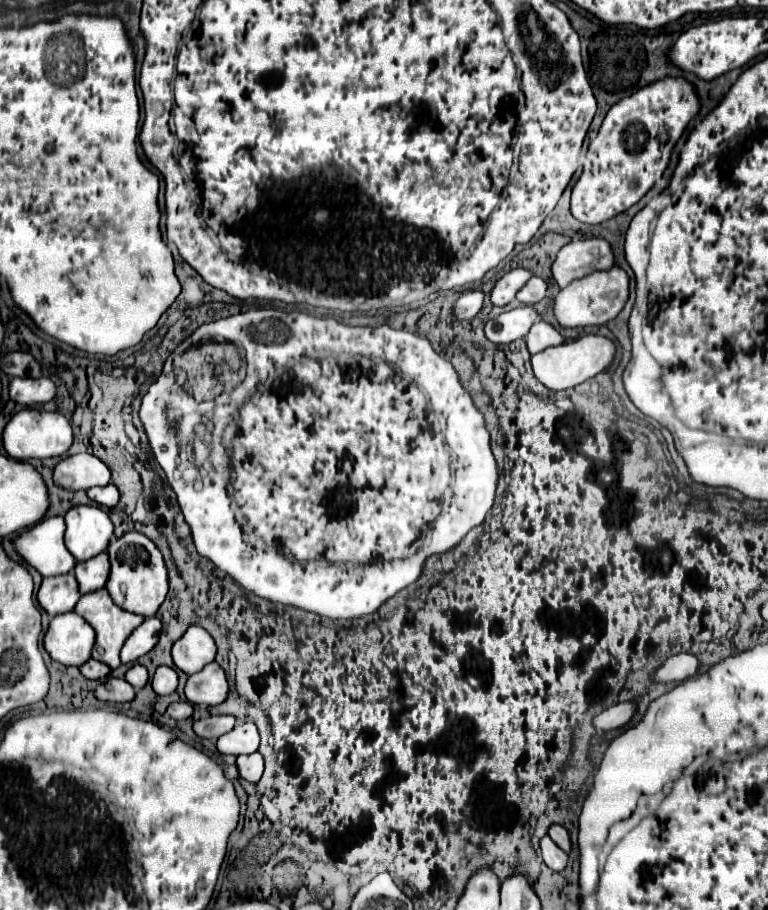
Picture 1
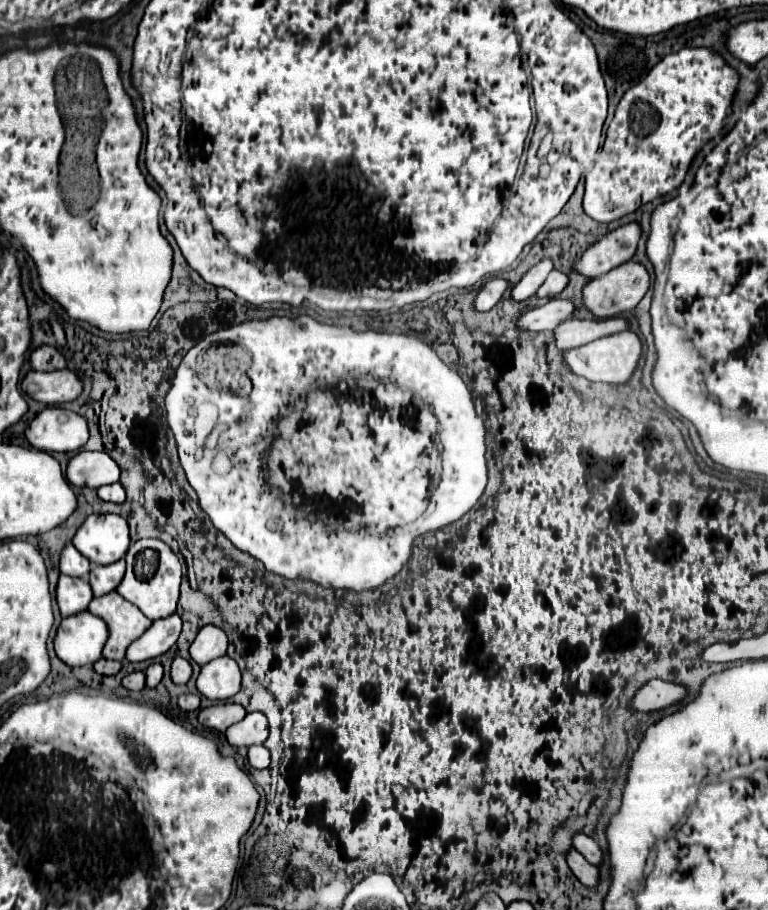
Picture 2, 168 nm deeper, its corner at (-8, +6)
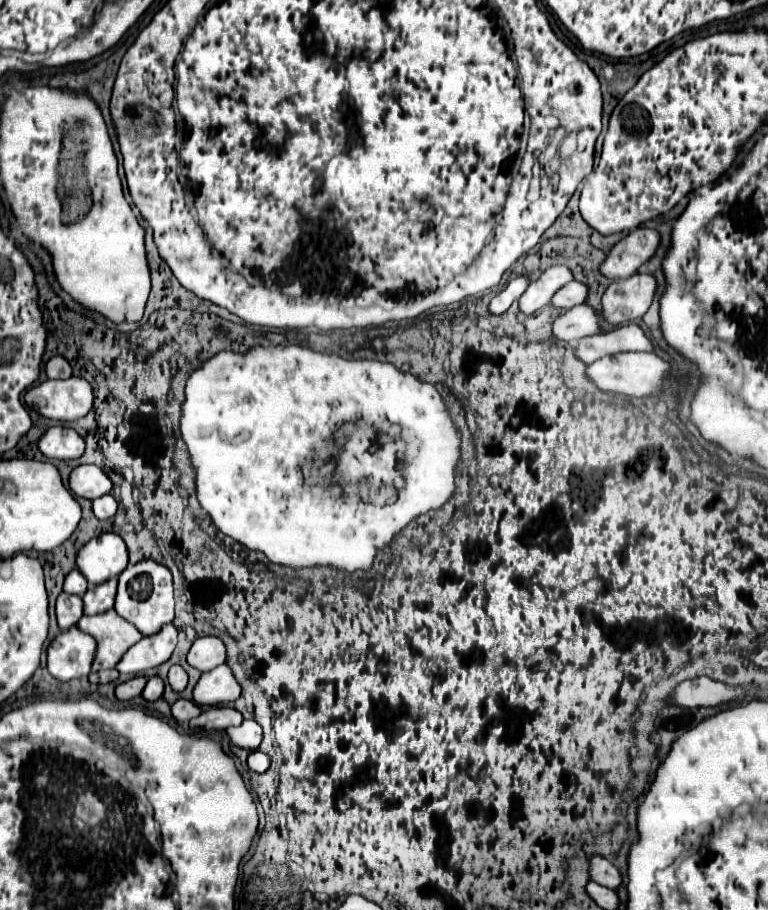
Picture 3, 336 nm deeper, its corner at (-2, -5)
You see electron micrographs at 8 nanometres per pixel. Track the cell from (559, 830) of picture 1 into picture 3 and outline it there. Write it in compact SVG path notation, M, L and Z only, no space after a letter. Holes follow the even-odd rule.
M594 855L590 859L590 877L592 877L592 881L596 881L598 885L604 885L608 889L618 889L622 883L622 875L618 873L618 869L600 855Z

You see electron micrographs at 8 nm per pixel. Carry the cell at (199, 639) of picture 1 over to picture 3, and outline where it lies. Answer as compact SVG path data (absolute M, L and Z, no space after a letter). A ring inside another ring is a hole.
M198 637L188 653L188 663L198 671L212 671L226 661L226 647L218 637Z

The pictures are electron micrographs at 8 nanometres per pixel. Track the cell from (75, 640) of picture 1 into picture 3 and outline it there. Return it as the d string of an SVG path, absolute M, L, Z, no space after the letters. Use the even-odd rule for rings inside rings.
M78 627L62 631L48 647L48 671L58 681L88 677L96 653L96 641Z

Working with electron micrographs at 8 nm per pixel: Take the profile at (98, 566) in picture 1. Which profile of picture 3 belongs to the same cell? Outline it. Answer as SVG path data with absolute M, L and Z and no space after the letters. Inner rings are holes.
M110 579L102 585L90 585L84 595L84 615L100 615L114 607L116 579Z

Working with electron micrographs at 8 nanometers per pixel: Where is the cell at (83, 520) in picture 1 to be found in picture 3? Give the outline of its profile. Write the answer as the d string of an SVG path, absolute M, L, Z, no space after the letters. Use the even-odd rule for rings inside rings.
M102 533L100 537L94 537L80 549L76 565L90 583L100 585L112 577L118 577L126 569L126 543L116 533Z

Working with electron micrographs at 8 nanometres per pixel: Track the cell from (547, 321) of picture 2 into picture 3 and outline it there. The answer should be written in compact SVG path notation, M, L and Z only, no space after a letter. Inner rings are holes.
M578 305L578 307L566 311L562 317L558 317L552 331L554 331L554 337L576 343L588 335L602 333L600 323L602 323L602 317L594 307Z

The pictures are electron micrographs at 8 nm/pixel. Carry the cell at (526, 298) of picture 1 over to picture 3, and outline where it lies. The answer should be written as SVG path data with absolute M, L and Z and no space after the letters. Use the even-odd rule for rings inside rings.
M572 281L572 283L564 285L560 289L560 293L554 295L552 305L562 307L562 309L572 309L574 305L586 303L586 297L588 297L588 287L584 283L580 283L580 281Z

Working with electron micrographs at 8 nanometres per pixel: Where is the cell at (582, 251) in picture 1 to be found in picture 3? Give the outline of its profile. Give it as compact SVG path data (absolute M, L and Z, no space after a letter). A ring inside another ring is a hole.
M646 227L634 229L626 239L614 245L610 255L602 263L602 275L606 275L608 279L626 279L628 275L634 275L640 265L654 257L658 245L658 231Z

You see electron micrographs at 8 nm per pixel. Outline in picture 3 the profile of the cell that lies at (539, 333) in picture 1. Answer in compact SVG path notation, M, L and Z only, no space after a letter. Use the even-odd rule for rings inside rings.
M628 323L628 325L622 325L618 329L600 333L600 335L584 337L574 347L576 357L588 365L592 361L598 361L600 357L626 353L626 351L646 351L646 353L654 351L652 341L636 323Z

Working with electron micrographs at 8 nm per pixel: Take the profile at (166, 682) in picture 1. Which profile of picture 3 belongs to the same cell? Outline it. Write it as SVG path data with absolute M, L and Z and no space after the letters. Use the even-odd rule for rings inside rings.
M180 665L170 667L170 671L168 671L168 683L172 685L174 691L184 691L186 685L188 685L188 675L186 675L186 671L184 671Z

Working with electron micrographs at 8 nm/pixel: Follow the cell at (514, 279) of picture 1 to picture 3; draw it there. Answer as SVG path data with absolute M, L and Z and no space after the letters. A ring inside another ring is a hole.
M556 265L556 267L550 267L542 273L540 279L532 281L530 287L526 289L526 293L520 297L520 309L524 313L534 313L538 311L540 307L548 305L550 299L554 297L554 293L564 287L566 283L570 283L574 279L572 271L566 267L566 265Z

